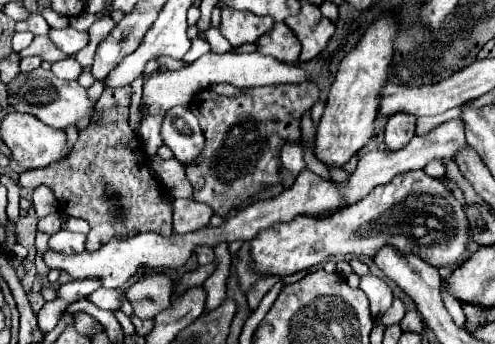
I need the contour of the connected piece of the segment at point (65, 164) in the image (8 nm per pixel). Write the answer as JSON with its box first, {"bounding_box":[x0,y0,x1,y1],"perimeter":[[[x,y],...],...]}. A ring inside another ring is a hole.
{"bounding_box":[19,87,173,251],"perimeter":[[[121,87],[121,91],[103,91],[101,99],[97,101],[97,117],[79,133],[77,143],[73,145],[73,151],[69,159],[55,163],[53,167],[45,169],[27,170],[19,175],[21,187],[49,187],[59,203],[59,213],[69,217],[85,219],[91,225],[91,231],[87,235],[87,251],[97,251],[103,243],[107,243],[111,237],[133,237],[143,231],[153,231],[163,237],[173,235],[173,215],[169,203],[165,203],[159,183],[155,181],[151,173],[151,161],[141,147],[141,139],[135,135],[135,131],[129,127],[129,103],[131,103],[131,87]]]}

